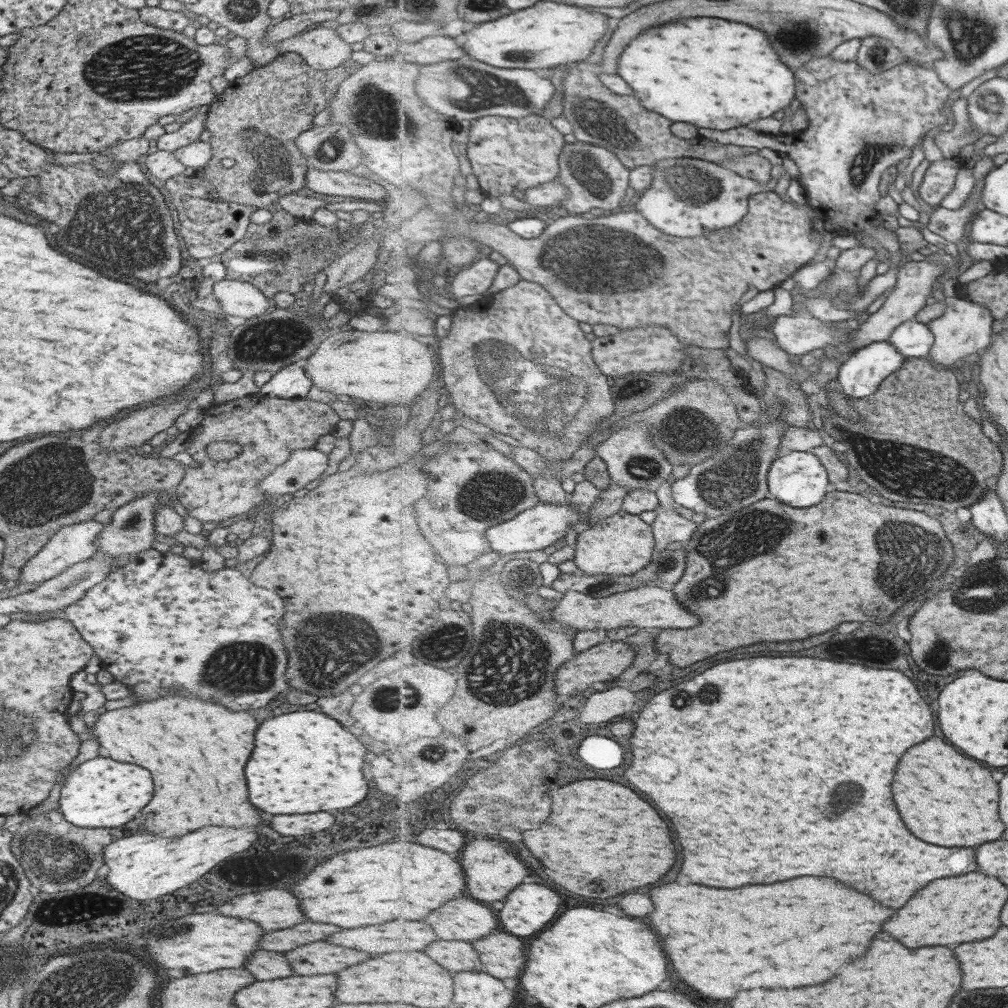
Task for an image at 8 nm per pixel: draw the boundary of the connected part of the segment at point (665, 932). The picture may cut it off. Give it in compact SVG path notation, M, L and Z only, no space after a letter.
M805 876L779 884L753 884L745 888L707 888L701 884L665 884L651 890L657 910L651 924L663 938L665 950L673 960L673 970L703 996L727 1000L741 990L753 988L801 988L823 984L837 976L841 964L853 962L867 954L873 938L883 924L897 914L895 908L883 906L875 898L851 890L835 878Z

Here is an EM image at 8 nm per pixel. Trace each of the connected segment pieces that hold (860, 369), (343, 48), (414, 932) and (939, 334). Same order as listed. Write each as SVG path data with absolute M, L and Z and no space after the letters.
M891 340L875 342L846 357L840 366L838 382L847 396L871 398L905 362L907 356L903 356Z
M314 27L276 43L277 53L294 52L312 69L328 71L349 59L349 44L331 27Z
M385 922L331 934L327 942L381 954L393 950L425 950L439 936L425 922Z
M961 295L947 297L945 303L945 312L939 318L929 322L929 329L935 336L935 342L927 357L937 365L963 373L966 368L963 363L964 358L971 354L979 354L992 344L996 321L987 307L964 300Z

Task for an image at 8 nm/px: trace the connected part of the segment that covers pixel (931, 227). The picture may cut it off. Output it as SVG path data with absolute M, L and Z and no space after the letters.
M975 201L961 205L955 210L948 210L942 206L937 206L937 209L928 214L927 229L942 238L959 244L959 241L965 240L965 228L971 224L973 217L977 214Z

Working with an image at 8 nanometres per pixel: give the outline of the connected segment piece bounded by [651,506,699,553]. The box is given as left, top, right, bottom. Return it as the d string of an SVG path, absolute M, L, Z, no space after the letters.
M658 506L655 510L656 515L651 523L653 536L655 536L655 550L660 552L665 550L670 542L684 543L691 542L695 538L695 531L699 524L692 522L691 519L683 518L673 509L665 509Z

